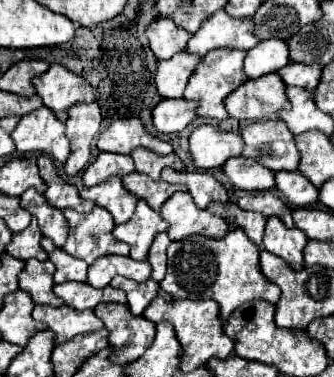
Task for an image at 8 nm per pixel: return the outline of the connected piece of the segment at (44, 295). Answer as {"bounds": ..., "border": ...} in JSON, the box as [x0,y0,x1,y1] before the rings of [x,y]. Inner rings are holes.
{"bounds":[19,260,65,306],"border":[[[27,260],[27,266],[19,274],[19,288],[27,290],[35,304],[63,306],[65,302],[53,292],[53,272],[55,266],[51,260]]]}

